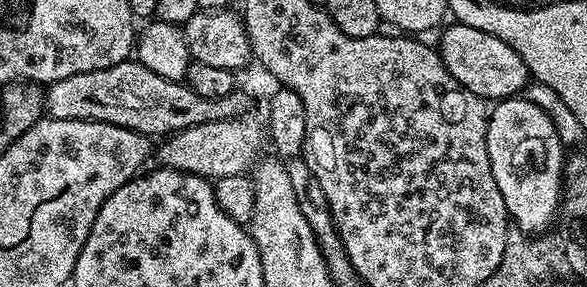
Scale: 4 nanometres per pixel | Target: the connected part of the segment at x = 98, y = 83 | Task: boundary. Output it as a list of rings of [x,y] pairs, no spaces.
[[[127,61],[120,65],[112,65],[108,69],[96,69],[92,73],[76,73],[72,77],[64,77],[64,81],[56,81],[45,88],[45,114],[51,119],[60,121],[100,121],[108,125],[120,125],[124,129],[132,129],[141,135],[151,137],[169,137],[176,131],[189,127],[197,127],[208,121],[224,121],[245,116],[246,95],[242,89],[235,89],[224,97],[200,97],[185,82],[177,79],[165,79],[160,73],[152,73],[144,64],[137,61]]]

